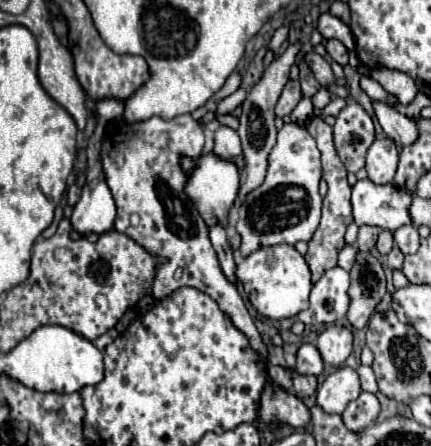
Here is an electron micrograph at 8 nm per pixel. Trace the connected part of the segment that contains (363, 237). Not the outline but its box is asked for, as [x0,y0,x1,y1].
[355,226,379,250]

